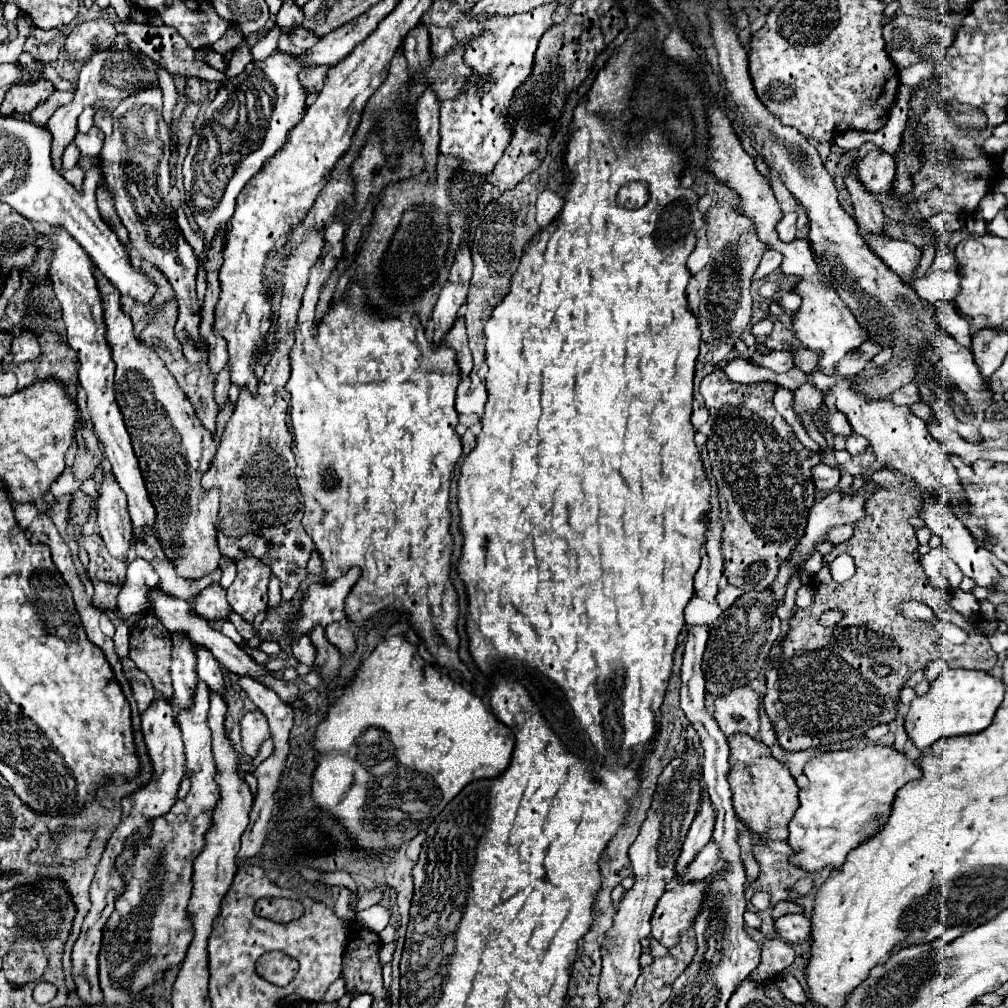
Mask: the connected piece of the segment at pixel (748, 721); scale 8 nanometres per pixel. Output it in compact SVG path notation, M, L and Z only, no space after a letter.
M751 686L735 688L723 698L715 700L715 720L725 736L745 732L757 736L759 732L759 696Z

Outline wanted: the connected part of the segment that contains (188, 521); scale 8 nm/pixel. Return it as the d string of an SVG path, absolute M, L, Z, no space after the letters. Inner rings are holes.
M95 270L95 278L103 296L107 342L117 364L117 404L123 412L135 456L157 510L157 538L163 542L163 546L173 548L165 550L165 554L169 560L173 560L179 576L199 580L219 567L221 557L215 525L219 512L219 488L203 492L201 486L201 478L211 466L217 450L213 434L197 418L189 398L179 388L177 380L167 372L163 360L135 338L131 318L119 308L119 290L111 286L99 270Z

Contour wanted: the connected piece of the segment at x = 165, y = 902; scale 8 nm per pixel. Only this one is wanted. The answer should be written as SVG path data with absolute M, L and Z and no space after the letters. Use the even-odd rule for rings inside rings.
M199 680L195 690L193 706L185 712L177 712L179 728L183 732L185 744L185 766L191 772L191 790L185 798L177 798L171 806L171 812L159 816L159 820L151 820L151 836L147 840L139 840L135 844L135 852L127 848L123 856L115 862L119 874L123 876L125 890L115 900L115 912L111 920L107 920L107 928L103 928L103 948L99 952L99 984L109 1004L131 1004L131 994L137 994L153 980L161 978L161 974L179 964L185 958L185 952L193 940L193 922L187 912L187 904L191 898L191 874L193 874L193 860L205 846L205 832L211 826L211 812L219 800L219 786L213 780L215 762L211 754L211 730L207 726L207 710L209 710L209 688L205 682Z

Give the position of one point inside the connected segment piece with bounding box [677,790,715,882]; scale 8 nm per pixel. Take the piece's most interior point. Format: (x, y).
(701, 831)

